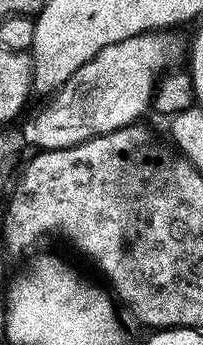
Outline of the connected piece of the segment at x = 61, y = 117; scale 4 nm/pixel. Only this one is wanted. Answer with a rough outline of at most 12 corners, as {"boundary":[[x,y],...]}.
{"boundary":[[174,30],[104,46],[22,124],[34,150],[137,124]]}

